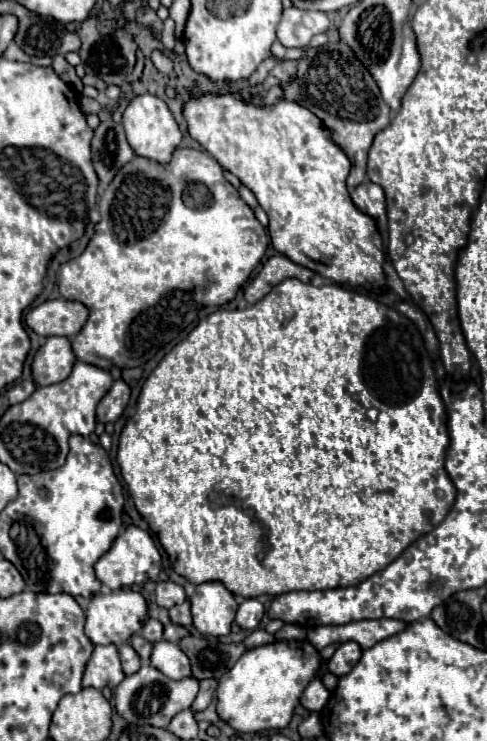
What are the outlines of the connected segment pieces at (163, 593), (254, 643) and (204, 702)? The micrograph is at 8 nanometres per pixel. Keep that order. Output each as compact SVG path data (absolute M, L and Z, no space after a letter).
M164 581L164 583L158 583L156 585L156 603L158 607L164 607L164 609L170 609L172 605L180 605L186 601L186 593L180 585L172 583L172 581Z
M256 629L244 639L244 645L246 645L246 649L254 649L254 647L260 647L260 645L266 645L272 641L274 641L274 637L270 633L266 633L264 629Z
M204 679L204 681L200 681L200 693L194 699L194 703L192 703L192 711L204 711L210 705L212 695L216 693L216 687L218 687L216 679Z

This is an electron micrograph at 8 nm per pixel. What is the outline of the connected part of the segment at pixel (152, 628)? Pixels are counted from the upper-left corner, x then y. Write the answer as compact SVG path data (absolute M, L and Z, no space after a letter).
M148 619L148 621L144 623L142 637L148 639L150 643L156 643L156 641L162 639L162 631L164 631L164 627L162 627L162 623L160 623L158 619Z

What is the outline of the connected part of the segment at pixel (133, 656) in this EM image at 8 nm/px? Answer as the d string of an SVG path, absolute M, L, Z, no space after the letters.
M130 643L120 645L120 647L118 647L118 653L120 653L120 661L122 661L122 671L124 671L126 675L132 675L132 673L136 673L136 671L140 669L142 661L140 661L138 653L132 649Z

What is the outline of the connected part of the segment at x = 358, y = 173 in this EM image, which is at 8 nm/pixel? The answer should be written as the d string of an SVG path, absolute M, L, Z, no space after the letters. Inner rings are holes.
M342 41L328 43L318 49L308 49L308 53L300 59L296 81L286 87L284 93L286 99L296 101L310 109L316 117L324 121L328 129L334 131L332 139L338 143L350 163L352 171L348 175L348 189L360 185L366 177L366 161L368 161L368 149L374 141L374 135L382 131L390 123L390 109L380 97L380 89L374 83L372 75L364 69L364 65L354 57L350 47Z

